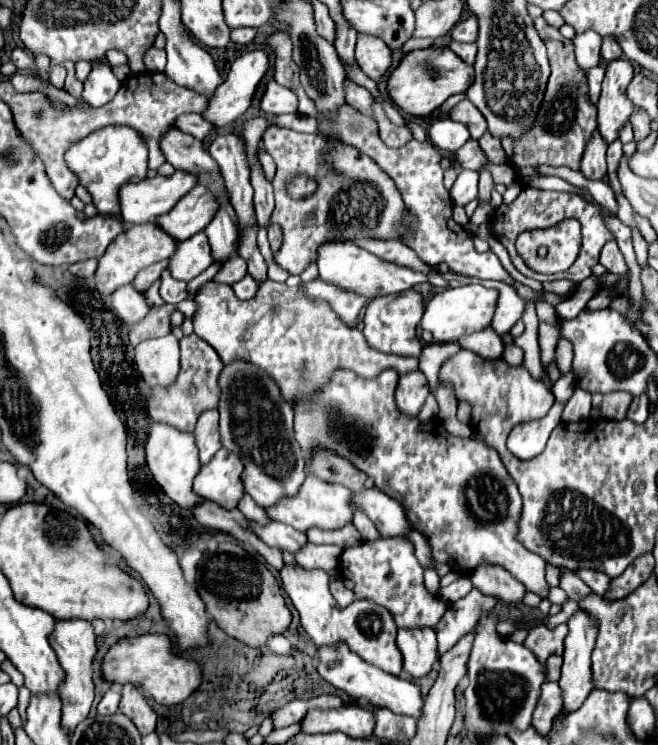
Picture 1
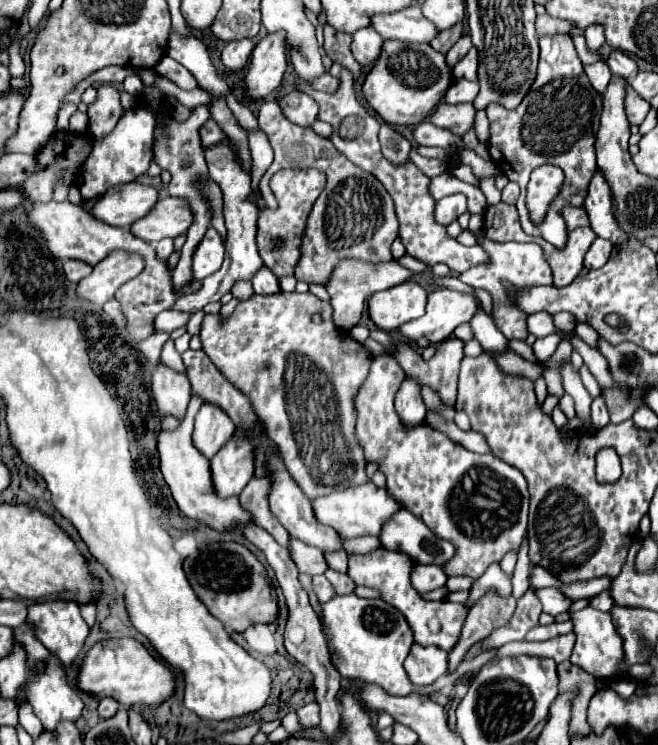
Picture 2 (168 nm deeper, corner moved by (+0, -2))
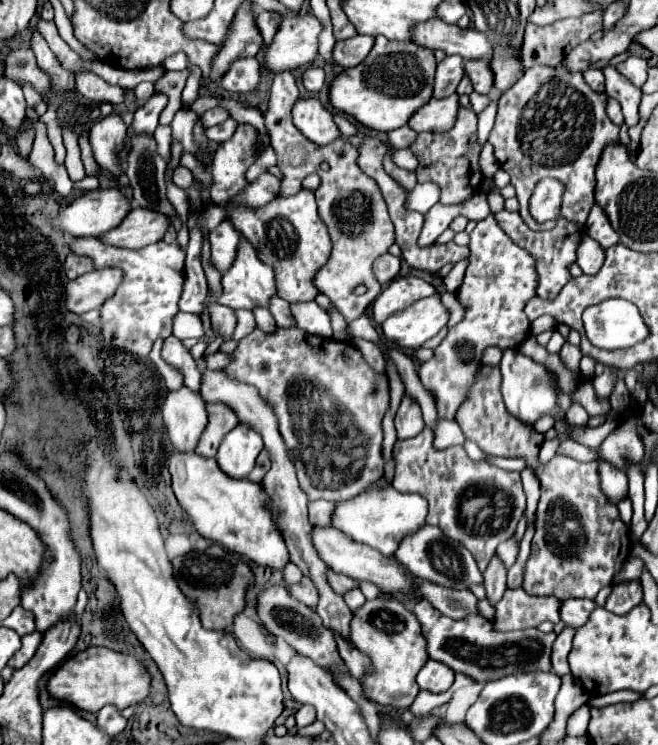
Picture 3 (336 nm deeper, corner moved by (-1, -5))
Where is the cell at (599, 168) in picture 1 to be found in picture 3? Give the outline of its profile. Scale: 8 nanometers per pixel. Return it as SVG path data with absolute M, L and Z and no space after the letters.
M595 205L591 209L591 213L589 213L589 219L587 219L587 225L585 225L585 233L589 237L593 237L603 249L619 243L619 235L613 231L605 211L599 205Z

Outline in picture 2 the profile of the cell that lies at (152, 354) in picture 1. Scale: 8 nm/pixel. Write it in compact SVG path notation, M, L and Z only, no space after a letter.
M160 362L152 368L152 394L160 414L172 414L180 420L184 418L190 402L190 382L182 372Z

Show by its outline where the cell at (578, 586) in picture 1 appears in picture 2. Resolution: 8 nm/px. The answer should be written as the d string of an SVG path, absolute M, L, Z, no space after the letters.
M606 590L596 594L596 596L592 596L592 598L588 598L588 602L590 602L590 606L594 606L598 610L604 610L604 612L608 612L614 606L614 600L610 598L610 594Z

